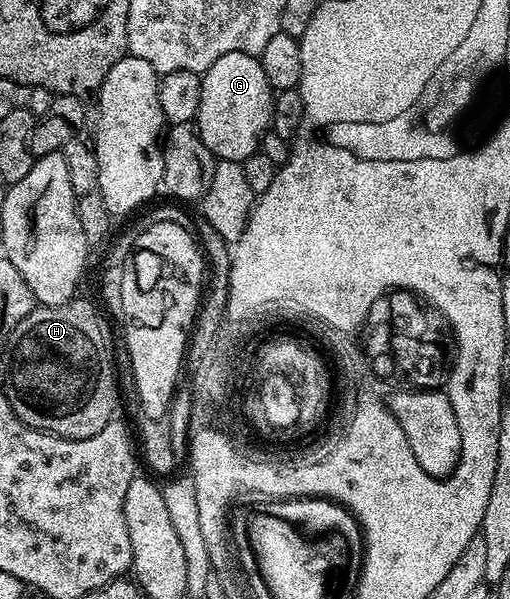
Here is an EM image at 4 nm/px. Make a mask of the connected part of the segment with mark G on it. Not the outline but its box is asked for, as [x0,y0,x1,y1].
[195,52,275,163]

